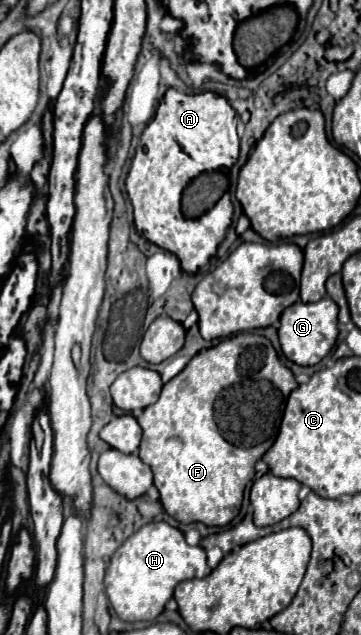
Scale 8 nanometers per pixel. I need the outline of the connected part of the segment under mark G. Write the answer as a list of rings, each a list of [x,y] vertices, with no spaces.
[[[324,297],[316,303],[300,303],[296,301],[292,307],[284,309],[280,317],[280,345],[286,359],[296,365],[316,365],[328,351],[334,347],[338,337],[338,307],[330,297]]]

